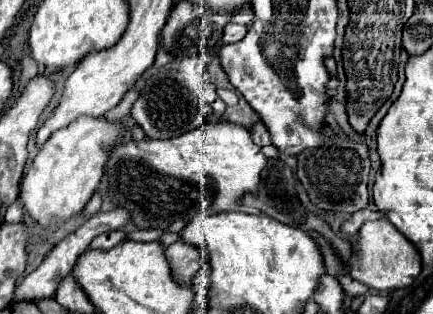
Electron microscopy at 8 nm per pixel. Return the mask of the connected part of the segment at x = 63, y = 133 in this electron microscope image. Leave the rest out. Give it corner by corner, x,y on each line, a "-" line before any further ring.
83,116
71,122
71,126
57,130
39,148
39,154
25,172
19,194
25,212
39,228
49,228
55,222
69,220
71,216
79,214
85,208
103,176
103,164
107,162
105,146
117,144
121,140
121,134
123,128
119,122

